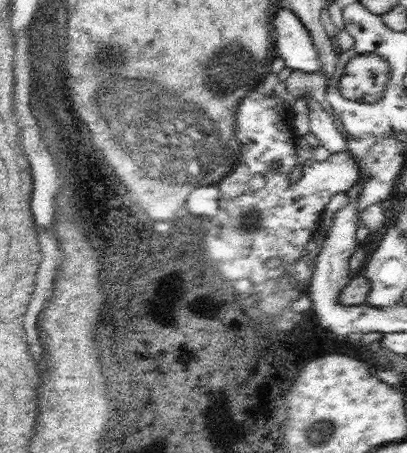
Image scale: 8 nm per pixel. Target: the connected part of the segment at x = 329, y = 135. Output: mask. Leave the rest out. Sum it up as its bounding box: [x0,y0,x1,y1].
[307,97,347,157]

